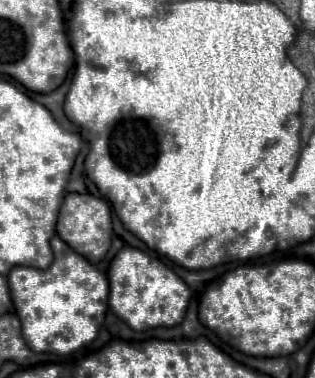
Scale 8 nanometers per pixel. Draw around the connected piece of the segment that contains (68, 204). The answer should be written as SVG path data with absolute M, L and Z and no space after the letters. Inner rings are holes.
M67 194L63 200L63 206L59 210L59 222L57 222L57 234L69 242L69 246L73 246L73 250L77 250L79 254L85 254L85 258L89 258L89 262L97 262L101 260L109 246L111 246L111 210L109 204L103 198L97 198L93 194Z

